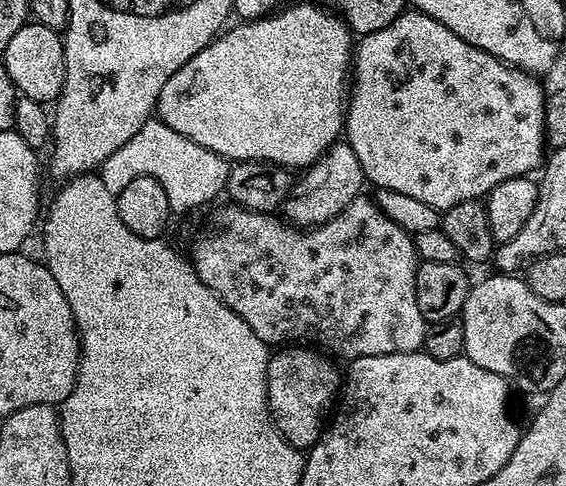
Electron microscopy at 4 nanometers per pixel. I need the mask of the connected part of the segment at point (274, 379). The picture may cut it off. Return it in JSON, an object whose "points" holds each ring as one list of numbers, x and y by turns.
{"points":[[287,345,284,346,282,349,276,351,279,352,277,352,276,355,274,352,274,354,272,354,267,361,267,408,271,411,271,419,274,421,275,427,277,428,277,430,279,430,280,433,283,434,283,436,285,437,285,441,289,441,289,445,293,445,294,447,300,449,310,449,310,447,314,445,314,443,319,439,320,435,323,434,325,430,325,420,328,418,329,412,332,410,333,407,333,400,336,398,337,392,340,390,340,368,338,371,338,369,330,363,330,361,332,362,332,360,328,358,328,356,324,354,322,350,312,349,310,346,307,345]]}

